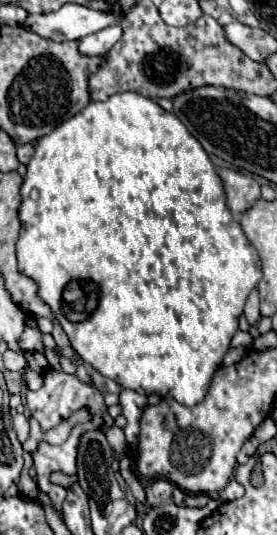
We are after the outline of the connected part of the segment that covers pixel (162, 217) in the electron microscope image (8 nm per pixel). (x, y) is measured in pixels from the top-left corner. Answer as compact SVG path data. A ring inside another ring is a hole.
M135 92L113 94L105 102L89 102L73 118L65 120L51 134L37 140L35 154L27 164L21 196L23 196L23 202L19 206L21 236L17 242L19 272L37 282L39 298L53 310L53 316L63 326L73 350L81 356L81 360L91 364L105 378L115 380L121 388L129 388L145 396L149 394L157 394L161 398L171 396L185 406L195 406L199 400L203 400L213 372L221 366L223 356L229 350L229 342L233 334L239 330L239 316L243 314L245 300L261 280L261 262L257 250L251 246L251 242L247 240L241 226L237 224L237 220L233 218L233 214L225 204L223 184L217 172L213 172L213 164L207 152L187 132L183 122L175 114L165 112L151 98L139 96ZM33 190L37 190L39 194L37 200L29 200ZM69 284L79 286L81 292L79 302L77 300L71 300L69 304L65 302L63 292ZM65 312L79 312L79 318L67 320Z

